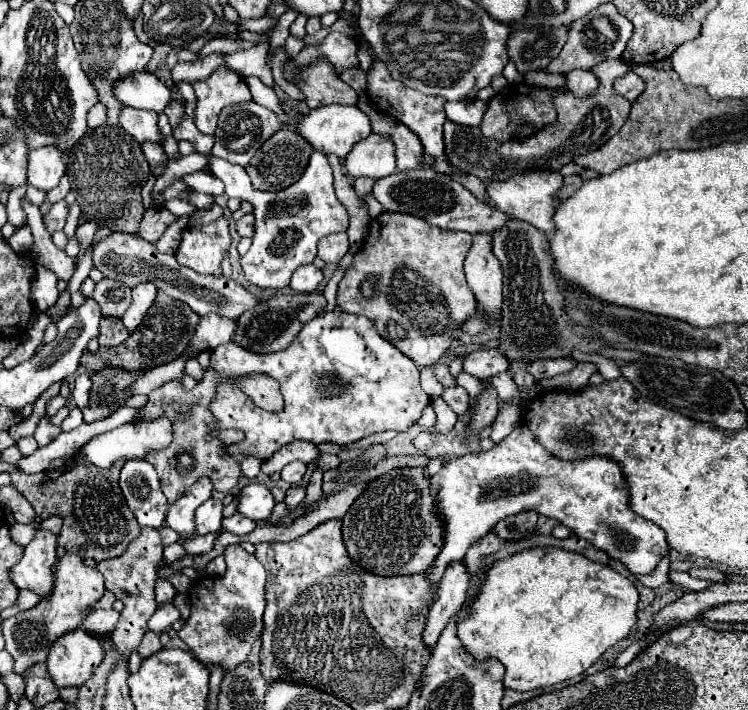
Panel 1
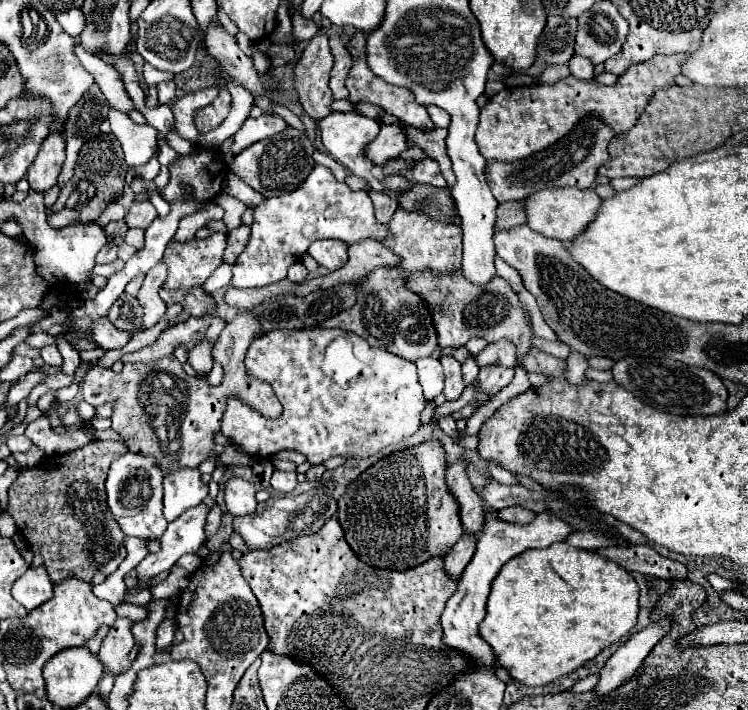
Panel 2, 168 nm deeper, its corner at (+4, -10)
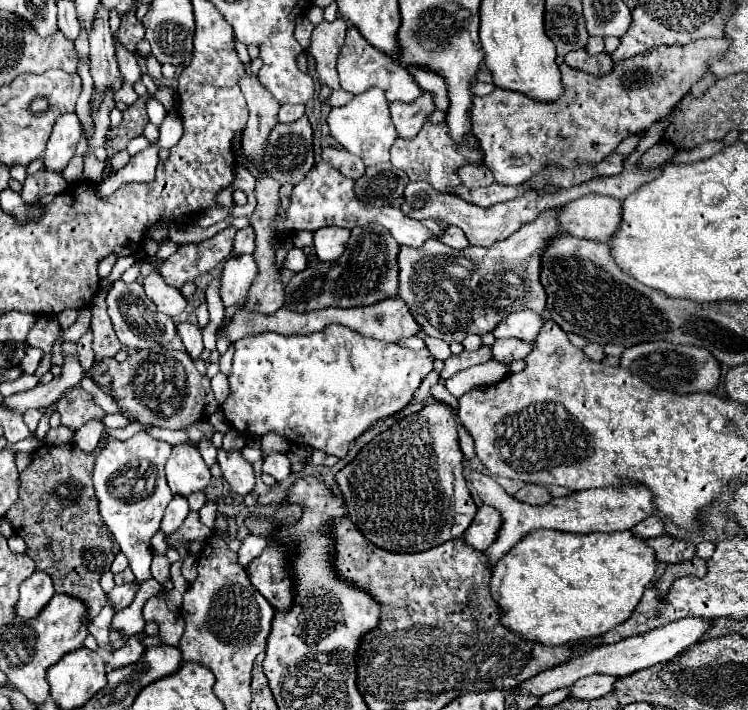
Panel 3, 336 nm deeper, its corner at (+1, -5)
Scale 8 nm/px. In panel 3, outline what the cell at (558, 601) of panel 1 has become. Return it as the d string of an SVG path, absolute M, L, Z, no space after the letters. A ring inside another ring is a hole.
M538 529L538 531L530 531L528 535L524 535L514 549L510 549L496 565L492 571L492 597L498 601L498 605L504 609L504 617L502 623L504 627L510 627L512 631L518 631L520 635L524 635L526 639L540 639L540 643L546 645L572 645L578 643L580 639L590 639L596 635L602 635L604 631L614 629L616 625L624 623L632 611L636 609L636 605L640 603L646 585L650 583L650 579L656 573L656 553L652 547L648 547L644 537L634 535L630 529L626 531L616 531L616 533L566 533L566 531L550 531L550 529Z

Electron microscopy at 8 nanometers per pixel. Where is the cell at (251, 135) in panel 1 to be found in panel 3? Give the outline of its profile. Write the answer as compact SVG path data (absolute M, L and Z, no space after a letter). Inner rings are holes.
M282 105L280 107L280 113L278 113L278 121L280 123L290 123L290 121L296 121L304 115L304 105Z

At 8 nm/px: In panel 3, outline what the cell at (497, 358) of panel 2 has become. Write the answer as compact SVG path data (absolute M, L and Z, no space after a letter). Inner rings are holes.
M524 309L524 311L510 313L502 323L498 323L498 327L492 333L498 339L518 337L518 339L534 341L538 337L544 321L546 321L544 315L538 315L538 313L530 311L530 309Z

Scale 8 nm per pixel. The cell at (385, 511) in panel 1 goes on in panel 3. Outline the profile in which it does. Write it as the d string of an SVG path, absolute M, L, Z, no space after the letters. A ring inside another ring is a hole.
M432 401L418 413L400 417L390 429L364 445L360 453L336 473L336 481L346 499L348 517L366 539L386 551L418 553L464 535L476 515L476 505L462 475L464 455L458 445L458 427L458 415L450 405Z

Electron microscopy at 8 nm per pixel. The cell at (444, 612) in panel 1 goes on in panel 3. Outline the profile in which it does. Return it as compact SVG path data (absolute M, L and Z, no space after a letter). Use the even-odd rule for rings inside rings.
M482 505L472 521L472 525L466 529L464 539L478 551L488 549L496 537L498 537L498 529L502 525L502 517L500 511L492 505Z

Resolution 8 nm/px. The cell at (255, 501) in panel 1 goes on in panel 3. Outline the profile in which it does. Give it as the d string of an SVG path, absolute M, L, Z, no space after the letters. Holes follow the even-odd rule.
M218 449L218 465L222 469L224 479L230 483L232 491L238 495L246 495L254 489L254 469L242 457L240 449Z

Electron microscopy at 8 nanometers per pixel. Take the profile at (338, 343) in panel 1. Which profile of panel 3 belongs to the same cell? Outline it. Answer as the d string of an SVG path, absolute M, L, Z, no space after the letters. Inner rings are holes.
M328 325L326 329L304 337L262 333L250 339L240 339L234 343L234 349L234 367L228 377L230 397L222 405L228 423L244 437L262 437L268 431L274 431L290 443L320 449L340 459L348 453L354 439L372 423L404 409L412 401L422 379L434 367L434 357L428 347L420 351L402 349L394 343L364 337L344 325Z

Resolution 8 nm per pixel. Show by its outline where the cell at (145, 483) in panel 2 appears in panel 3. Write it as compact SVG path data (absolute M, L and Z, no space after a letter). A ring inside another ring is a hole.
M140 431L126 441L108 437L94 465L94 489L100 501L100 515L110 533L116 537L122 553L128 557L130 569L134 571L138 581L146 581L152 577L150 539L160 529L164 509L172 499L172 491L164 475L164 465L170 451L170 443L158 441L146 431Z

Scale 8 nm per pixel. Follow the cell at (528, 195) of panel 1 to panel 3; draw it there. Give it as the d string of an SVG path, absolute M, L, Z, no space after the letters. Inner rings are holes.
M584 195L564 205L558 213L562 231L580 237L608 243L622 223L622 203L604 195Z

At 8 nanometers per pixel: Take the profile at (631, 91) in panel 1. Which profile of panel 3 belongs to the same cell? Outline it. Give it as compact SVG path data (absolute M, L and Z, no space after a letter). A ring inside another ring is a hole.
M728 37L720 39L698 39L688 45L660 45L630 59L614 63L610 73L592 75L582 69L560 65L562 79L566 83L566 95L558 99L558 103L534 103L534 99L526 99L514 91L496 89L494 93L474 99L472 107L472 129L480 147L484 149L484 165L492 171L496 183L500 185L524 185L538 171L556 165L564 169L574 169L584 163L598 163L606 159L626 137L634 133L646 131L652 123L666 117L672 107L682 101L682 97L690 91L690 87L700 81L708 73L708 61L722 59L730 47Z

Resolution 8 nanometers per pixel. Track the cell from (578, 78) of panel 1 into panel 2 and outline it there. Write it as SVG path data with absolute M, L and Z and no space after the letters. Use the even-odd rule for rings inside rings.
M573 56L569 60L569 70L577 80L591 80L593 78L593 66L589 60L583 60L583 56Z

